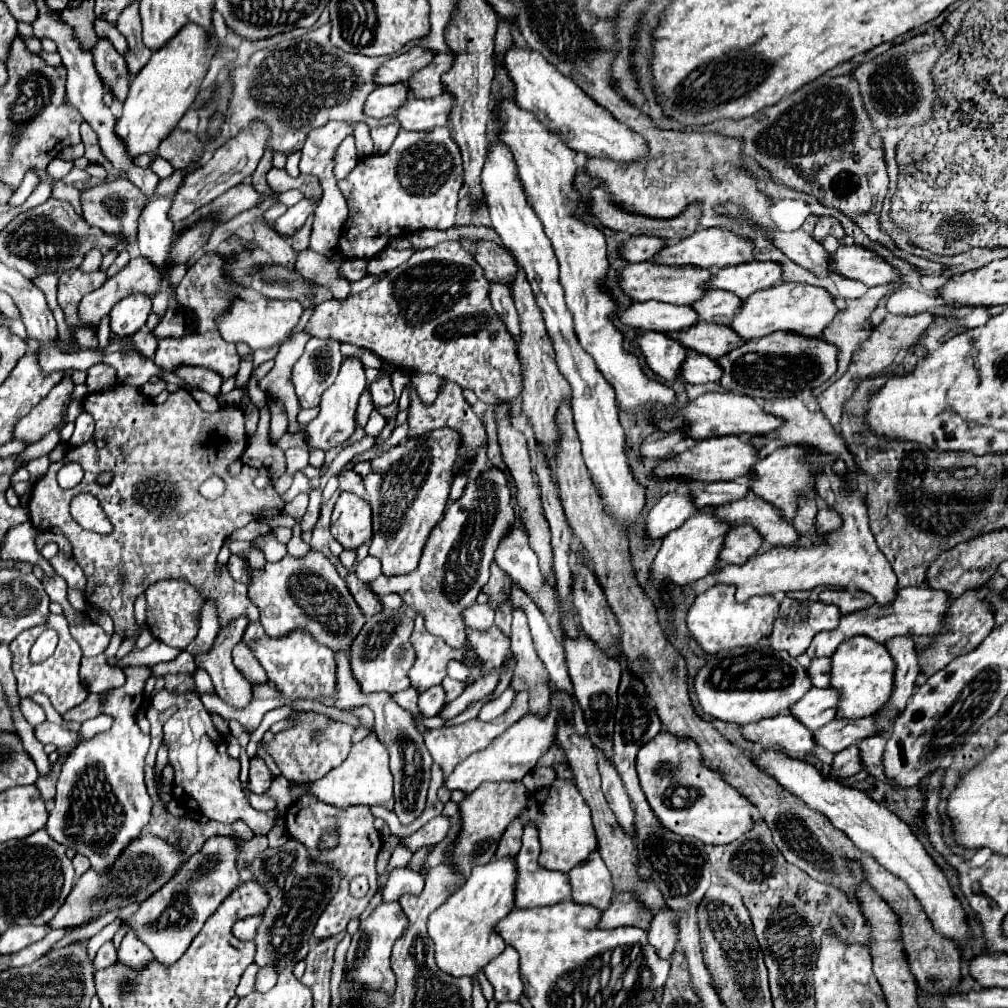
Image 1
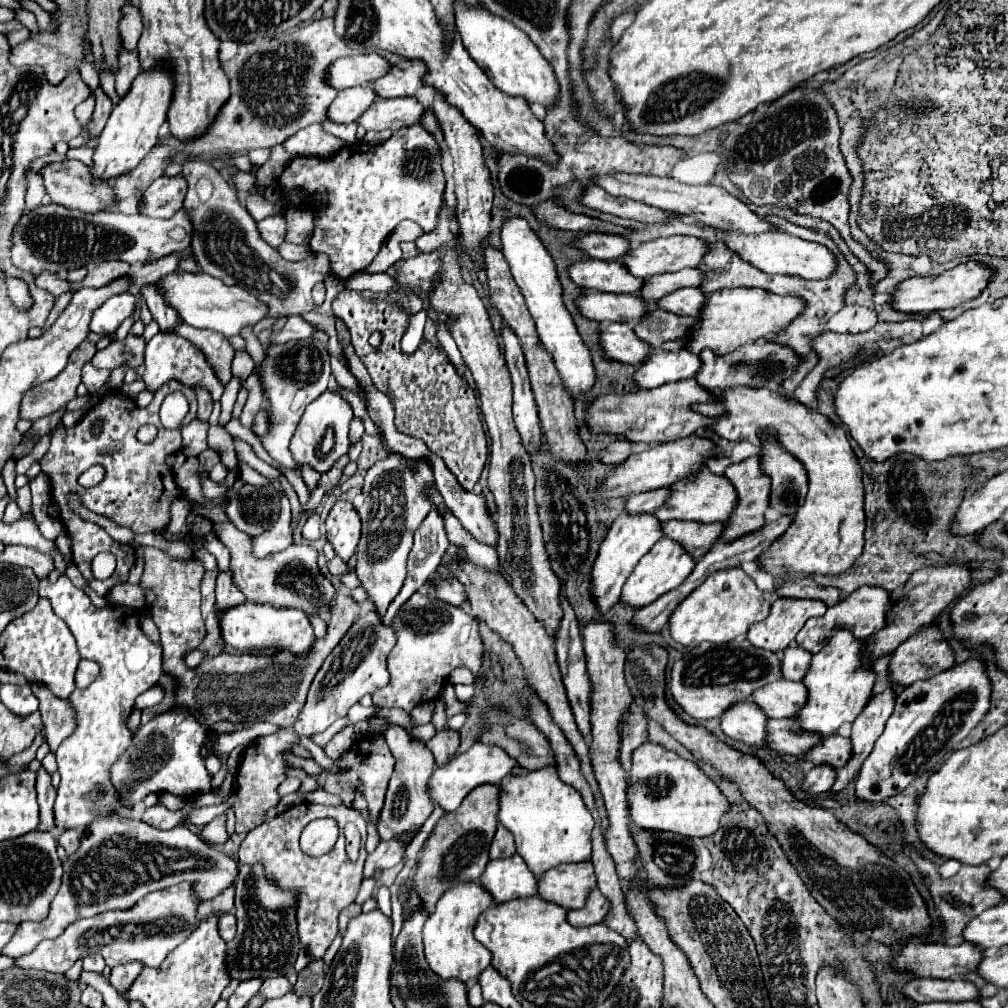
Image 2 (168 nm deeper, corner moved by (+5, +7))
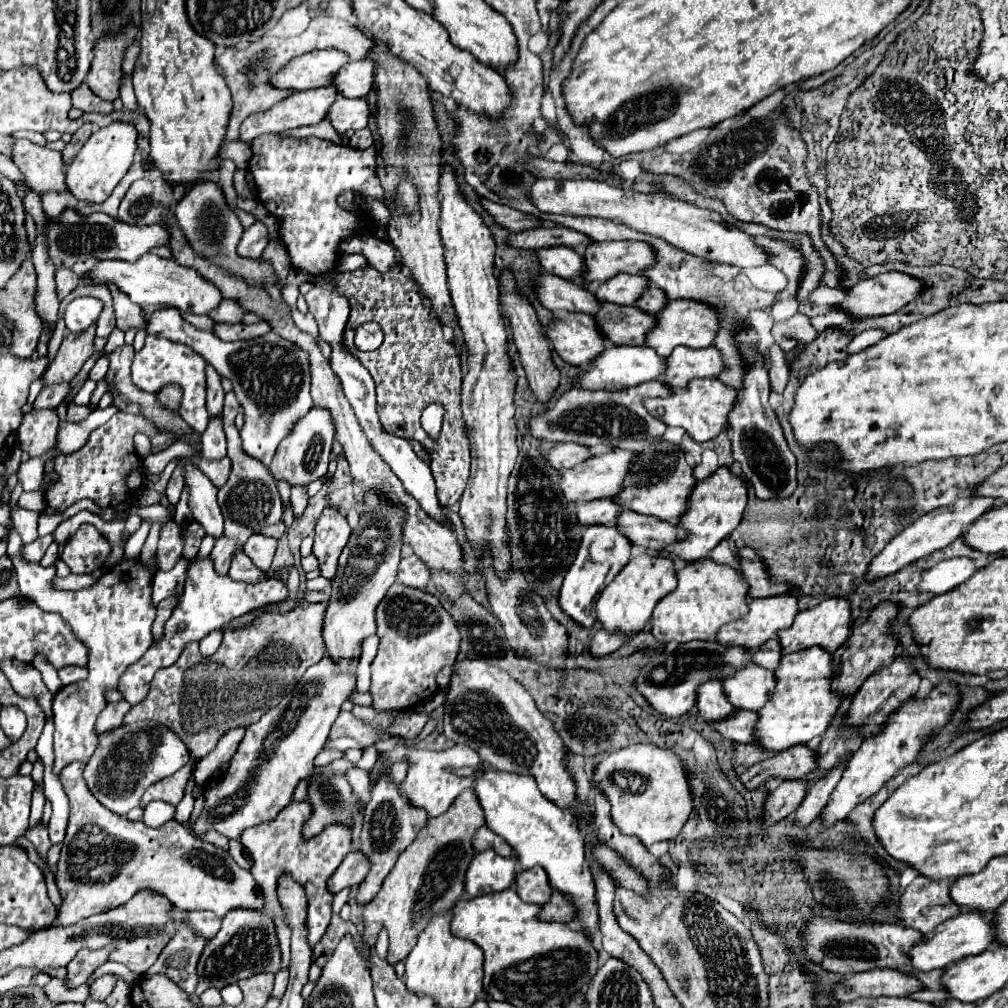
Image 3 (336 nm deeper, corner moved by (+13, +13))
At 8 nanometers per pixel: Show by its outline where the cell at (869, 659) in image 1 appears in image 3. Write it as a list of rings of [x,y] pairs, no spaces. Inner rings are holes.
[[[802,649],[790,655],[784,655],[780,659],[780,665],[774,671],[776,677],[776,687],[772,697],[768,699],[768,703],[758,709],[758,721],[754,725],[754,741],[756,745],[760,745],[766,751],[772,753],[780,753],[784,749],[790,749],[794,745],[806,745],[810,739],[822,735],[828,727],[828,723],[832,721],[834,713],[840,707],[840,697],[836,697],[836,693],[830,693],[830,683],[832,683],[832,655],[824,653],[824,649]]]

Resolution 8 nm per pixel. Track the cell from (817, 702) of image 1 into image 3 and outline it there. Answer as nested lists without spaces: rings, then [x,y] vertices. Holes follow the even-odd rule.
[[[754,663],[722,679],[722,687],[728,701],[736,709],[748,709],[748,711],[756,711],[760,709],[760,705],[764,705],[764,701],[768,701],[768,693],[772,693],[772,685],[776,685],[772,671],[760,669]]]

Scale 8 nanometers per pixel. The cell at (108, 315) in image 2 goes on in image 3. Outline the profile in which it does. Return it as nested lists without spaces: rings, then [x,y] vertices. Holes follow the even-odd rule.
[[[76,297],[74,301],[68,303],[64,311],[64,323],[66,329],[72,333],[80,333],[92,325],[102,311],[102,301],[94,297]]]

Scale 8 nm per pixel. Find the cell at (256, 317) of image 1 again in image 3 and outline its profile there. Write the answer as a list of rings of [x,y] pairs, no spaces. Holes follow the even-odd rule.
[[[146,253],[138,257],[138,261],[128,263],[128,261],[96,261],[96,265],[86,273],[88,285],[114,285],[122,293],[130,297],[130,301],[138,305],[174,305],[180,311],[186,313],[208,313],[212,307],[216,307],[222,297],[220,291],[204,281],[194,269],[184,269],[182,265],[176,265],[174,259],[162,259],[152,253]]]

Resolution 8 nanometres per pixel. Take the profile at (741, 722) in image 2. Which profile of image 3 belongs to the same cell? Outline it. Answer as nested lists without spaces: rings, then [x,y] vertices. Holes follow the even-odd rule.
[[[710,677],[696,691],[696,709],[706,723],[712,723],[720,721],[720,717],[728,717],[734,707],[728,705],[728,699],[720,689],[720,681],[716,677]]]

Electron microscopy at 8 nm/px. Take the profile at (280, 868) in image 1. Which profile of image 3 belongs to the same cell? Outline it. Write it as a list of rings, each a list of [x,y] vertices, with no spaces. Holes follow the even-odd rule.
[[[246,909],[228,913],[222,919],[220,931],[206,943],[200,955],[198,977],[204,977],[208,983],[210,979],[222,979],[228,985],[262,971],[280,971],[280,945],[276,939],[272,917]]]

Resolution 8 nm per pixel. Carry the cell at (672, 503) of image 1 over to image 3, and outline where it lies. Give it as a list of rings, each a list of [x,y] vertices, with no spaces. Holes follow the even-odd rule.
[[[592,525],[584,531],[576,559],[572,561],[564,583],[560,587],[558,593],[558,605],[560,609],[578,625],[582,625],[584,629],[590,629],[594,625],[594,603],[596,597],[600,595],[600,591],[622,571],[622,567],[628,563],[630,559],[630,545],[628,541],[624,541],[624,537],[620,537],[620,533],[616,533],[616,527],[602,527],[602,525]]]

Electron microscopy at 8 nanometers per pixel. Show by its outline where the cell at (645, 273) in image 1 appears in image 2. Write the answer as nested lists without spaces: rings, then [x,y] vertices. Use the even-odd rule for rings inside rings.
[[[590,259],[586,263],[574,263],[568,269],[572,281],[588,291],[606,293],[640,293],[644,279],[636,279],[622,261]]]

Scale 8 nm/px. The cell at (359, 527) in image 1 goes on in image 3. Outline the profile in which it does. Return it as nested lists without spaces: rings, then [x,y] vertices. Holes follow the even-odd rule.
[[[326,507],[318,525],[316,525],[316,537],[312,553],[316,555],[320,563],[320,575],[326,579],[332,579],[338,567],[338,557],[348,543],[350,527],[344,515],[340,515],[334,507]]]

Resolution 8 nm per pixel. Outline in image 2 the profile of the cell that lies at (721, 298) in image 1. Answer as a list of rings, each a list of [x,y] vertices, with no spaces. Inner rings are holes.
[[[686,287],[686,289],[678,289],[678,291],[672,291],[668,295],[664,295],[660,301],[658,301],[658,307],[660,309],[666,309],[666,311],[672,311],[676,315],[700,315],[702,313],[702,307],[708,299],[708,293],[704,293],[700,287]]]

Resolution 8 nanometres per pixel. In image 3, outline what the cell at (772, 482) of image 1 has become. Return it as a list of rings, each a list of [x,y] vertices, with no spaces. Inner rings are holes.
[[[720,467],[714,475],[706,477],[704,481],[698,481],[696,487],[692,489],[688,507],[684,515],[678,519],[678,527],[686,531],[686,539],[674,541],[672,545],[664,547],[662,553],[668,553],[668,555],[674,553],[678,559],[686,563],[708,557],[708,553],[718,545],[718,541],[726,539],[738,527],[746,501],[748,501],[746,483],[734,473],[730,473],[730,469]]]

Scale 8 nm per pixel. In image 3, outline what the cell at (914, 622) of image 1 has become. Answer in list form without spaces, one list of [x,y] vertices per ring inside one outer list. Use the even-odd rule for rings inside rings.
[[[840,597],[822,601],[816,607],[798,613],[794,623],[788,629],[782,629],[780,635],[778,635],[778,643],[780,643],[782,653],[788,655],[792,651],[808,649],[808,647],[814,647],[814,645],[834,653],[838,649],[838,645],[848,639],[848,633],[852,629],[852,625],[848,625],[848,617],[850,617],[850,605],[848,605],[848,601],[840,601]]]

